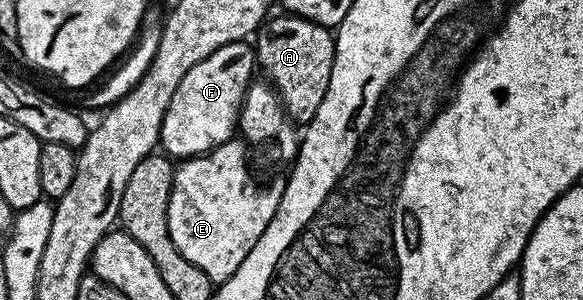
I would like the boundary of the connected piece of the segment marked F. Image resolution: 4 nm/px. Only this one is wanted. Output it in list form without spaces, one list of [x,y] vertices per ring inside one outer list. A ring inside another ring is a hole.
[[[248,41],[226,43],[214,51],[214,55],[206,55],[202,63],[194,63],[190,71],[186,71],[182,83],[178,83],[178,91],[174,91],[174,99],[170,99],[170,107],[166,107],[166,115],[162,119],[159,148],[173,159],[197,157],[209,153],[222,143],[233,140],[238,133],[240,106],[248,96],[248,87],[257,72],[256,50]]]

